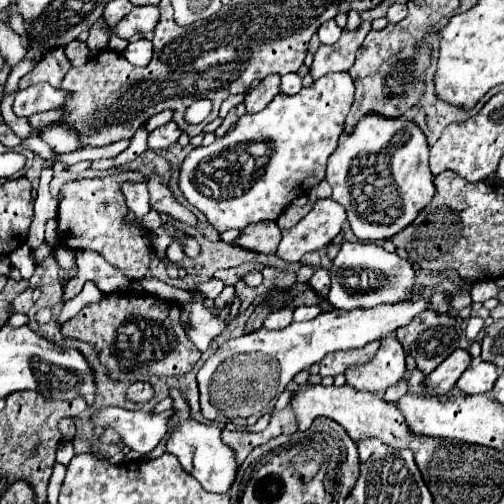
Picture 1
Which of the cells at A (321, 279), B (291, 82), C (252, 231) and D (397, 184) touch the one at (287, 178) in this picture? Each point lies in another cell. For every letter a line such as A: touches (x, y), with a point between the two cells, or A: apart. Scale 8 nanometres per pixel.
A: apart
B: touches (293, 93)
C: touches (256, 222)
D: touches (331, 153)

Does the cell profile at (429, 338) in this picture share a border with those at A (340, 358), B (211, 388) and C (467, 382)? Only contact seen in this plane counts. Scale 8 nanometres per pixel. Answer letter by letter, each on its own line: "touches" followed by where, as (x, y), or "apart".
A: apart
B: touches (412, 319)
C: apart

